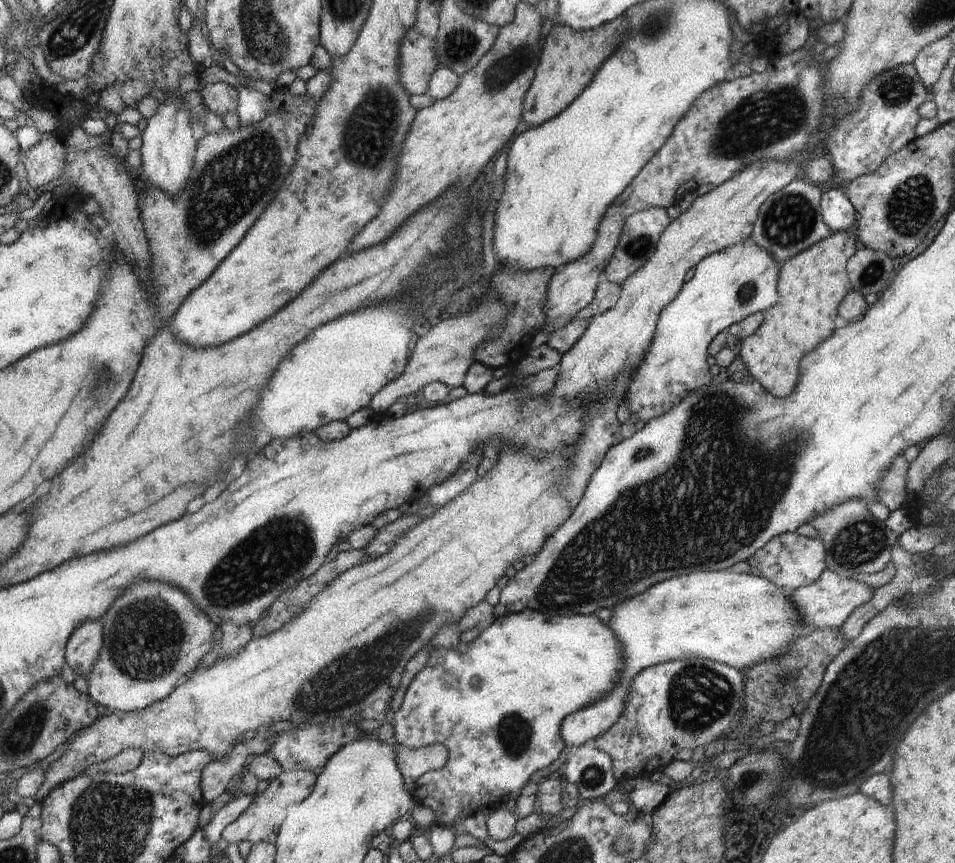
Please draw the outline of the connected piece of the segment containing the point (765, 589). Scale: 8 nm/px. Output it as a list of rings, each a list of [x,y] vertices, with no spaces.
[[[732,570],[696,572],[664,580],[614,606],[608,628],[612,628],[624,646],[624,672],[620,672],[620,680],[608,696],[564,718],[560,732],[565,746],[579,747],[612,728],[624,712],[624,700],[628,700],[632,680],[648,666],[700,658],[743,672],[750,668],[749,665],[756,666],[784,656],[795,637],[810,632],[802,624],[790,596],[784,594],[784,588],[778,588],[764,576],[734,574]]]

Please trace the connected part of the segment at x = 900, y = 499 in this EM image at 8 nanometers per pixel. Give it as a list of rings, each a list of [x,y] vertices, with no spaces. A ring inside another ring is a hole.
[[[898,456],[888,472],[884,472],[884,476],[880,476],[880,480],[876,482],[876,492],[878,492],[878,500],[882,504],[886,504],[891,511],[900,509],[904,504],[906,495],[906,478],[908,478],[908,466],[910,462],[904,456]]]

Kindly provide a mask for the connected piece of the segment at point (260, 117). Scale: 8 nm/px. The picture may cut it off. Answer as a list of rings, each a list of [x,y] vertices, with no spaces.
[[[238,86],[235,90],[238,94],[237,114],[240,126],[252,126],[264,121],[270,106],[270,96],[248,86]]]

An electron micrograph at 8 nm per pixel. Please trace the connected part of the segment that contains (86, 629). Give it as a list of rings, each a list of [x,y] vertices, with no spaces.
[[[86,620],[80,624],[65,648],[65,662],[73,669],[75,675],[86,678],[96,664],[98,653],[103,645],[102,625],[99,621]]]

